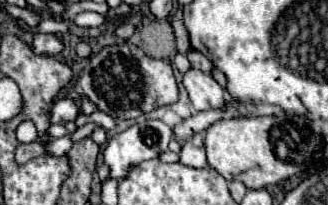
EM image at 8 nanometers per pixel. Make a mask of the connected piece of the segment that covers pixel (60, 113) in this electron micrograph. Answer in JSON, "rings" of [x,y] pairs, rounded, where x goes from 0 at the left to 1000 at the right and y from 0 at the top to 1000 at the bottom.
{"rings":[[[183,478],[159,507],[159,537],[152,537],[152,605],[183,605],[183,595],[207,595],[207,585],[226,585],[232,576],[232,507],[226,488],[201,488],[201,478]]]}

